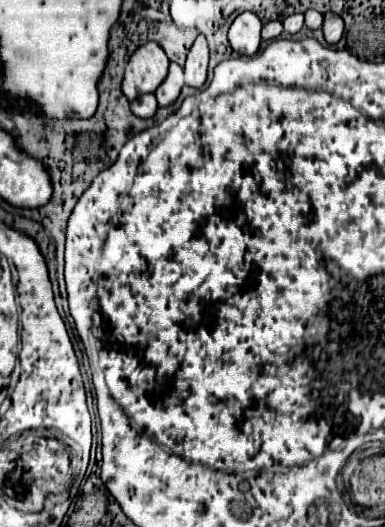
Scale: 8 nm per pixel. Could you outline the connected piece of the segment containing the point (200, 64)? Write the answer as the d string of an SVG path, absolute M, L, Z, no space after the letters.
M199 35L185 63L185 83L189 87L203 87L207 79L207 63L209 63L209 47L207 47L205 37Z

